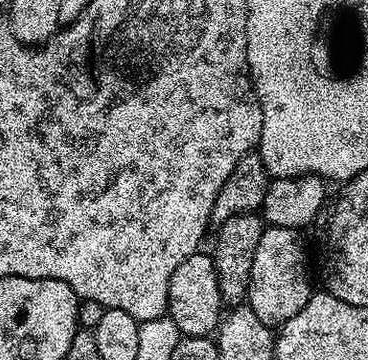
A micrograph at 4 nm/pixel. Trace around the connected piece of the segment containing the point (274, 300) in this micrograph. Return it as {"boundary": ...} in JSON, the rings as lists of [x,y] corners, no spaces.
{"boundary":[[[268,226],[265,227],[262,238],[258,238],[258,250],[254,250],[254,266],[250,270],[246,304],[254,310],[254,314],[258,314],[258,318],[262,318],[262,322],[270,326],[279,326],[294,318],[294,314],[298,314],[298,310],[306,306],[306,302],[313,294],[314,285],[308,277],[308,256],[304,253],[304,244],[300,241],[300,236],[301,233],[294,228]]]}

